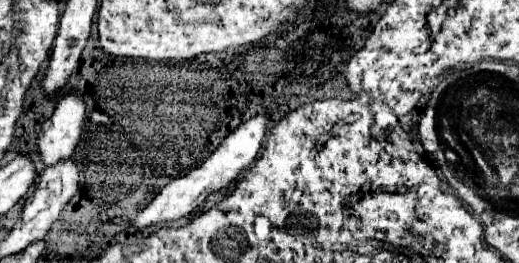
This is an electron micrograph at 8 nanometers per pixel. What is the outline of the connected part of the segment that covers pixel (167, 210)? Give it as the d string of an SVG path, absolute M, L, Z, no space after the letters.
M256 115L248 121L244 121L236 131L232 131L224 141L222 145L200 165L196 167L194 171L186 173L184 177L178 177L174 181L170 181L138 215L136 219L132 221L132 227L134 231L142 231L144 227L150 227L150 225L158 225L158 223L170 223L170 221L178 221L182 219L184 215L192 213L194 209L198 209L204 199L214 193L214 191L220 191L224 187L228 187L244 169L250 167L250 163L254 163L260 147L262 147L262 137L266 133L266 123L268 123L268 115Z

